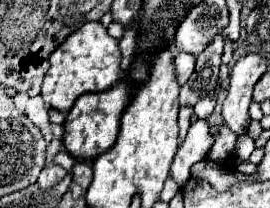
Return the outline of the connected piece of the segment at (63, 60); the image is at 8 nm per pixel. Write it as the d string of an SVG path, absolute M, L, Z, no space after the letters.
M91 21L87 25L81 25L75 33L71 33L49 57L49 71L45 73L43 79L43 87L41 87L41 97L43 101L57 109L67 113L75 99L83 93L99 93L99 91L107 91L111 89L119 79L119 65L121 65L121 51L119 51L119 41L113 39L107 29L97 23Z

